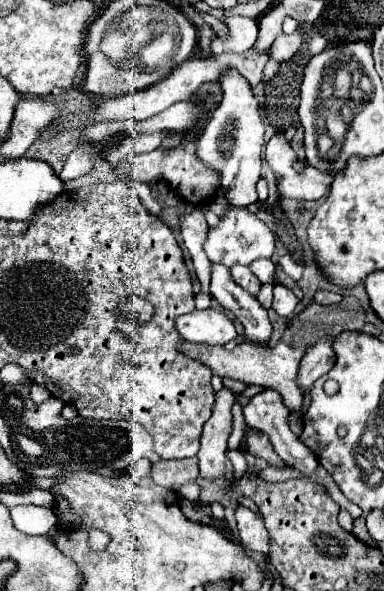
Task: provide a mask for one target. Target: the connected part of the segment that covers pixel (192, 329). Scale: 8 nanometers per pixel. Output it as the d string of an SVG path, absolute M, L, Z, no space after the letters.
M204 309L180 315L176 321L178 333L190 343L226 345L236 337L234 321L220 309Z

